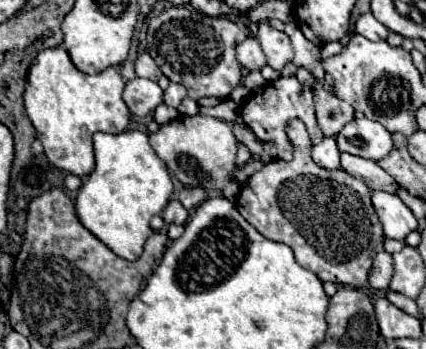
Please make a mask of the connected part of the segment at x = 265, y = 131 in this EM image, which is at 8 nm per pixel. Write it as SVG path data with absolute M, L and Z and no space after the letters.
M280 77L272 83L266 85L264 91L260 93L254 93L240 109L240 115L244 119L244 123L254 131L254 135L262 141L262 143L272 143L277 149L277 157L279 159L290 161L292 160L292 145L287 138L287 135L284 135L284 125L288 119L292 117L298 117L306 123L308 127L308 133L310 133L310 139L312 143L320 143L324 139L324 135L320 135L320 127L316 123L316 111L312 107L312 89L306 89L296 77Z

